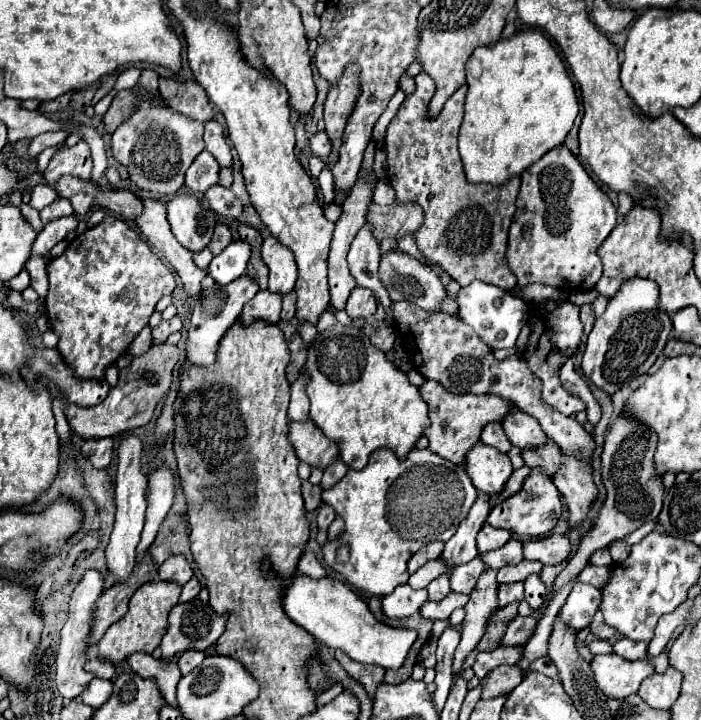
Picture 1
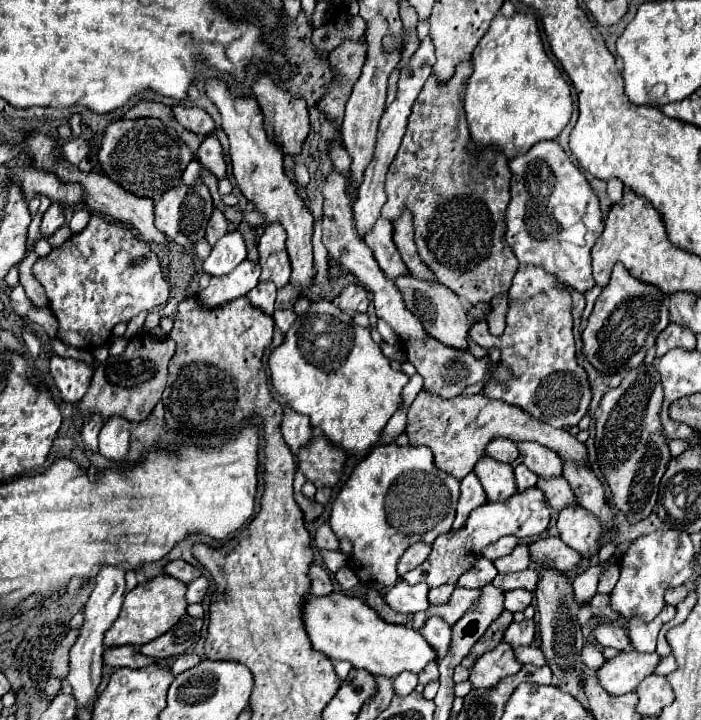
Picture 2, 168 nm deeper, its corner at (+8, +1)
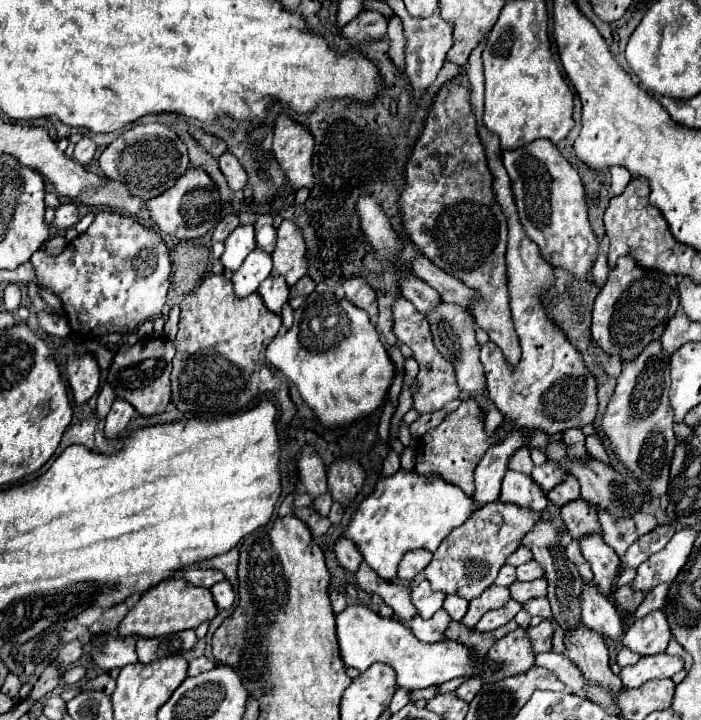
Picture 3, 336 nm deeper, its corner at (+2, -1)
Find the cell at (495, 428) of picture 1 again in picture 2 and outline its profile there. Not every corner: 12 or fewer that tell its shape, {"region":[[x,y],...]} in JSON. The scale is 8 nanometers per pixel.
{"region":[[494,437],[486,455],[502,463],[514,463],[518,449],[506,437]]}

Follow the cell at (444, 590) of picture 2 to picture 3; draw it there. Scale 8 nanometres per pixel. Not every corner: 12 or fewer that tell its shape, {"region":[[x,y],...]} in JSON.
{"region":[[448,595],[444,609],[454,621],[462,621],[468,601]]}

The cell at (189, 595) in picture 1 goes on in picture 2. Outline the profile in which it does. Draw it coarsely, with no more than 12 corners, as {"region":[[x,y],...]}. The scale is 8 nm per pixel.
{"region":[[206,577],[190,581],[186,589],[188,603],[200,603],[206,589]]}

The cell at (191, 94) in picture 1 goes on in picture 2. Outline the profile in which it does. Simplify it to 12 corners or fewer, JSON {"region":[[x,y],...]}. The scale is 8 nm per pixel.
{"region":[[172,107],[174,117],[198,135],[210,135],[212,117],[200,107]]}

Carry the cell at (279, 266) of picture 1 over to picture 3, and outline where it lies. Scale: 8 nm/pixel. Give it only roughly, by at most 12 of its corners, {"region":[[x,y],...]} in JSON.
{"region":[[292,221],[278,227],[272,275],[294,285],[308,273],[306,243]]}

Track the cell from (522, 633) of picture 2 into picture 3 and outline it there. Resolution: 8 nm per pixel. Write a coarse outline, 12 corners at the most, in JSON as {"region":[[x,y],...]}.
{"region":[[552,623],[528,627],[536,653],[552,649]]}

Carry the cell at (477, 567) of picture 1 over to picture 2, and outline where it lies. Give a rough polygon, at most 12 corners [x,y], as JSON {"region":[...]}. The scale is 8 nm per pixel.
{"region":[[480,557],[456,587],[478,589],[490,583],[498,571]]}

